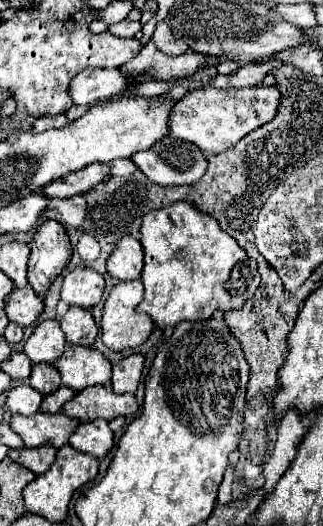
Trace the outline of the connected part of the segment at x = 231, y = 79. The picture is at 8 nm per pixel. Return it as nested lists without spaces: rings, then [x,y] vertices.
[[[267,62],[267,64],[249,64],[239,68],[235,74],[229,76],[221,76],[217,74],[213,80],[209,80],[209,84],[203,84],[201,88],[217,88],[217,90],[227,90],[227,88],[245,88],[245,86],[253,86],[259,80],[263,80],[273,68],[281,66],[279,62]]]

